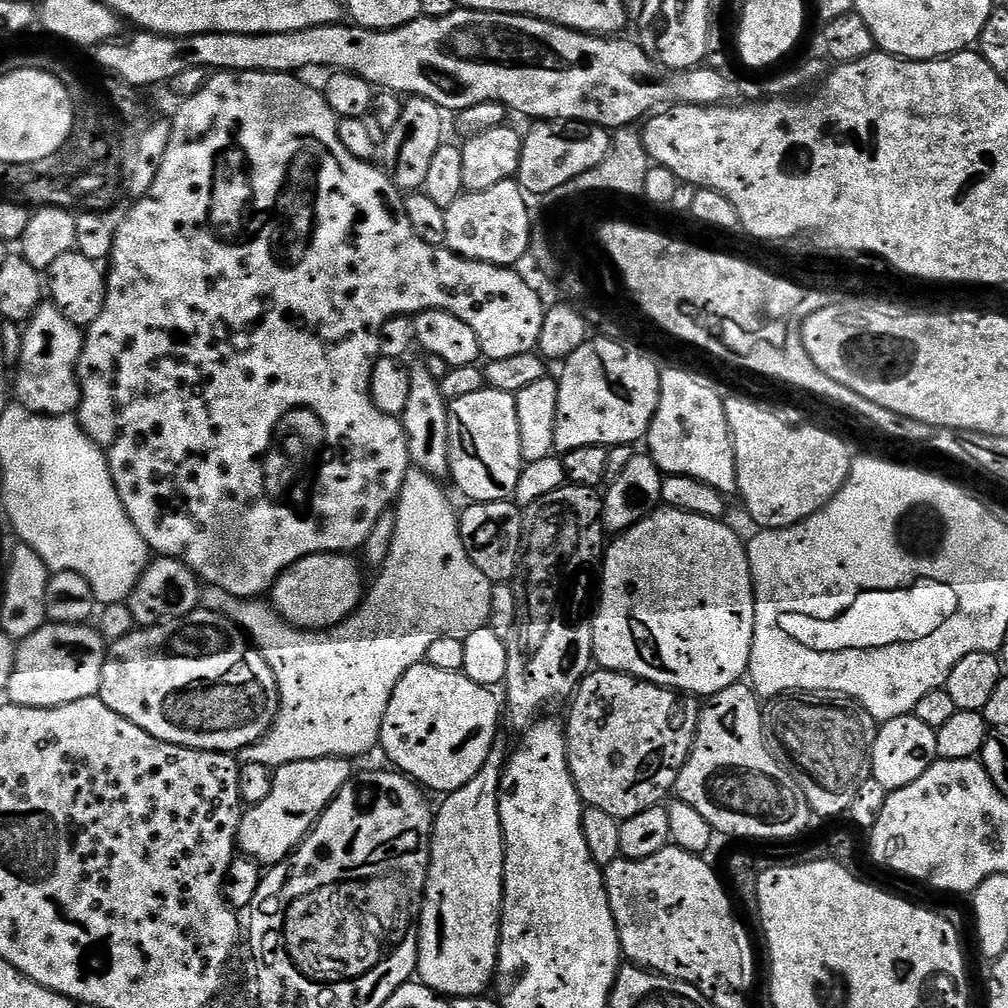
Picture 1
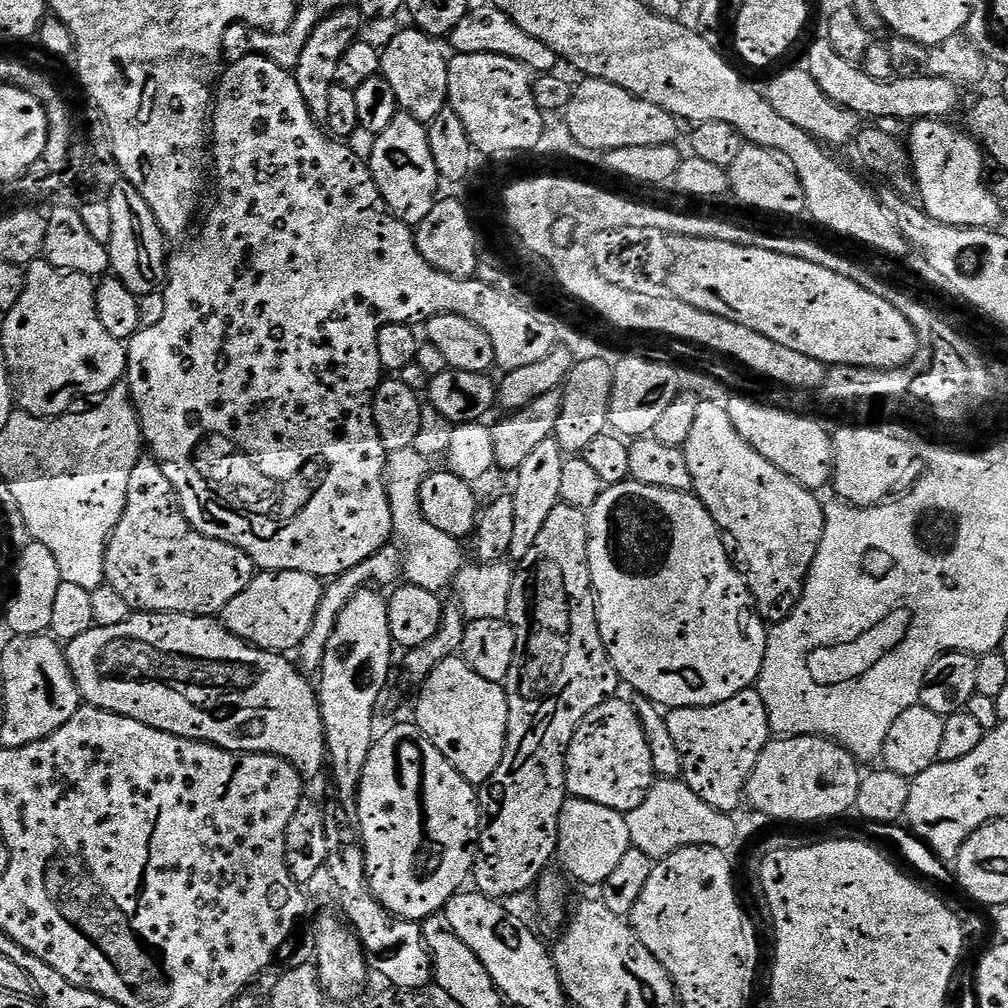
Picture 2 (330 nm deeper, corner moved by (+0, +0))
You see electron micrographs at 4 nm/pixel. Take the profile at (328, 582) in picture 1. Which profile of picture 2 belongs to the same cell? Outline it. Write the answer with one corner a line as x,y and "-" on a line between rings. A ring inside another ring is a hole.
261,571
250,586
234,598
234,602
225,606
222,623
238,639
250,645
269,652
288,654
291,648
292,651
299,649
311,630
324,590
325,585
318,576
301,572

